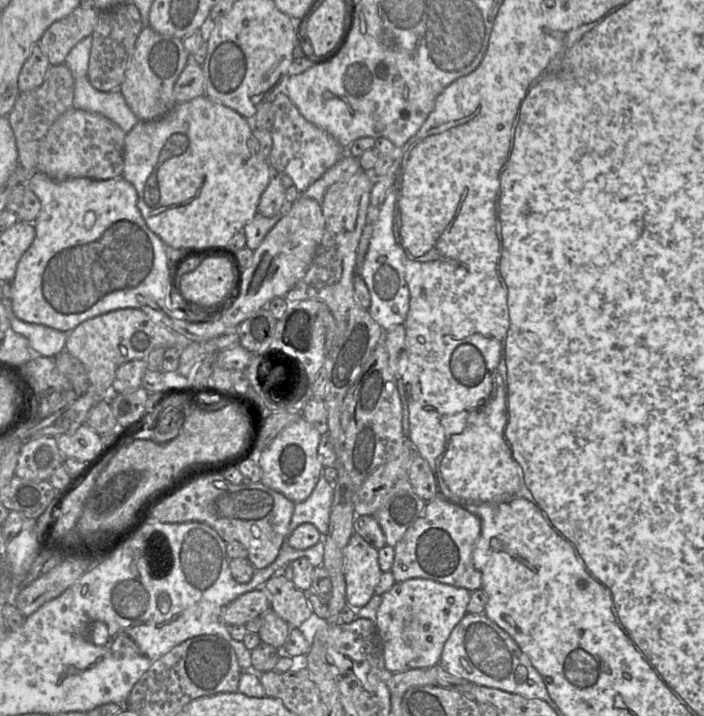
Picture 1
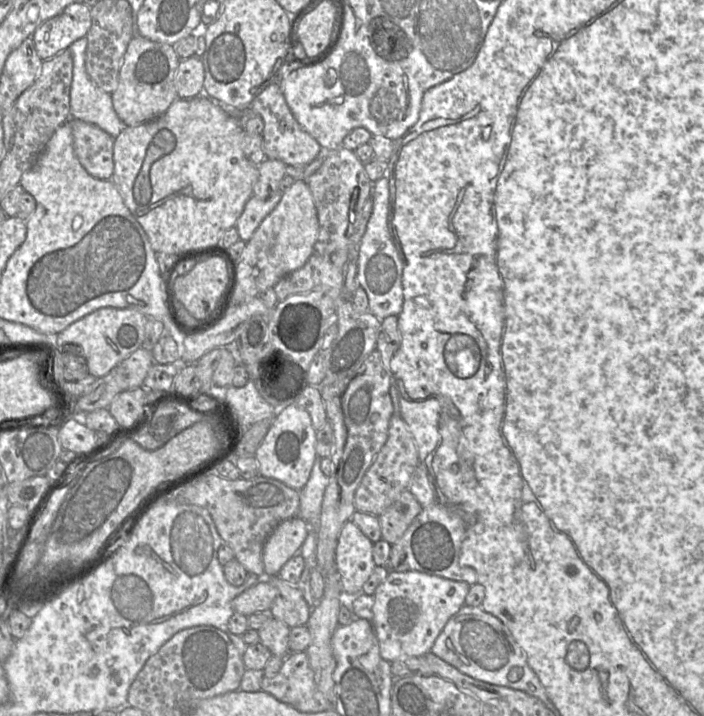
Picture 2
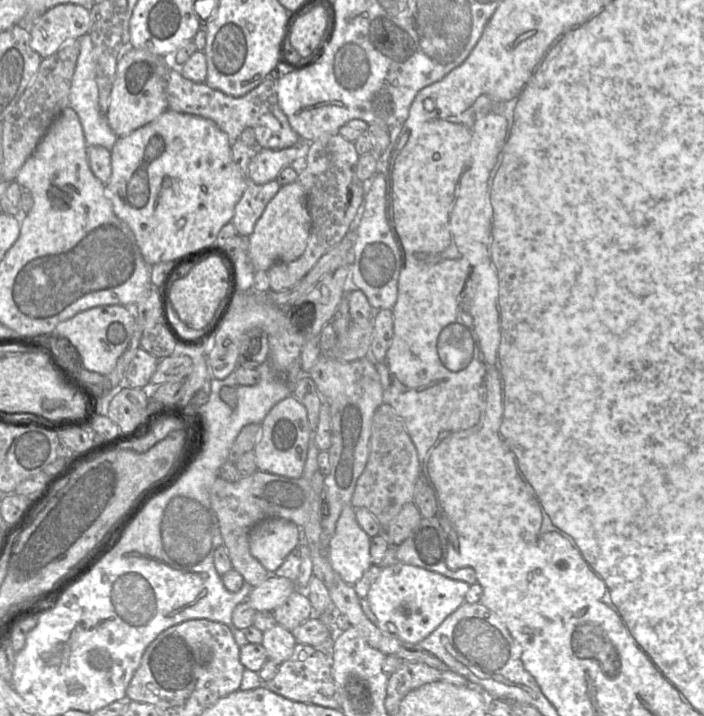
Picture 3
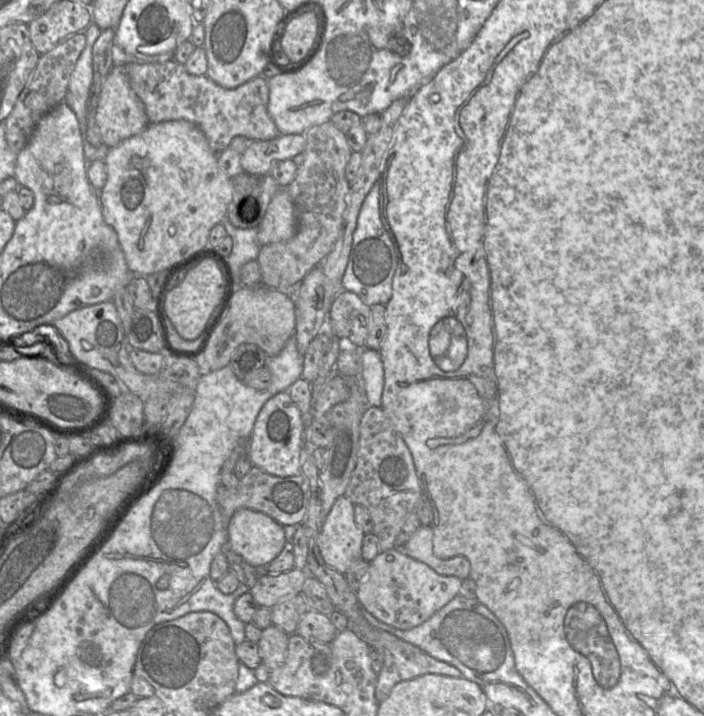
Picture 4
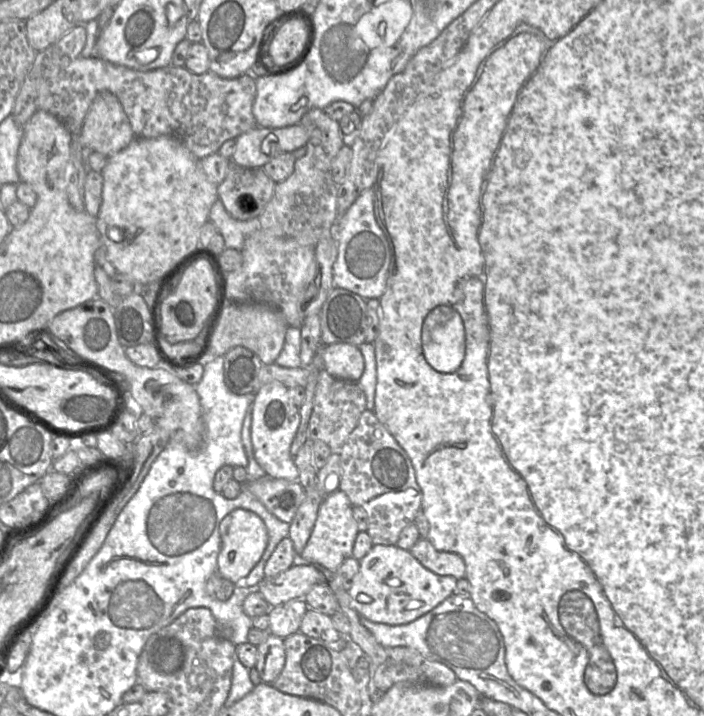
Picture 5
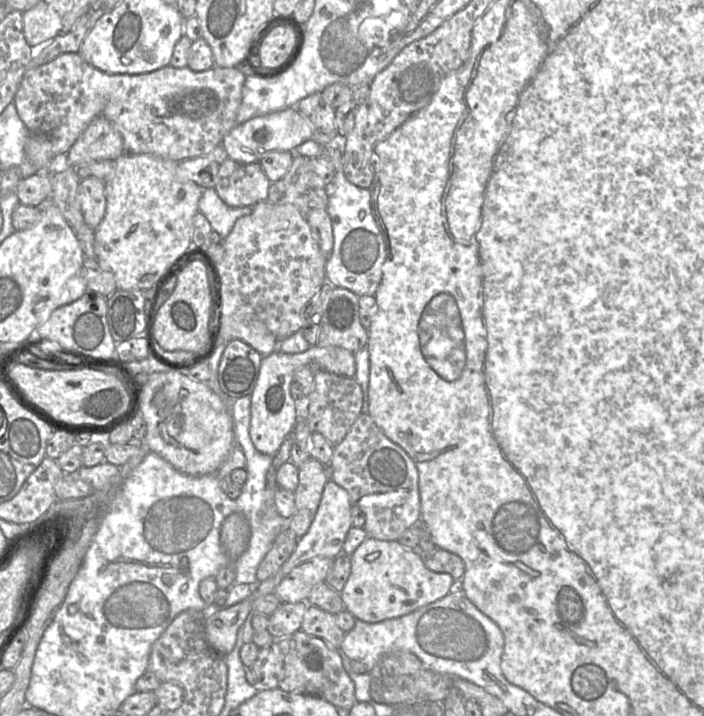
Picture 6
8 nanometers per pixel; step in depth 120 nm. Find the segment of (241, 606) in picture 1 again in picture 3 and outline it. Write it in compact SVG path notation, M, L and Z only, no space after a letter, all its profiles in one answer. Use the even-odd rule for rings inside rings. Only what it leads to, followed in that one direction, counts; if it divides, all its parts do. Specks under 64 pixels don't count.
M269 574L265 581L251 589L247 602L256 611L271 611L282 605L296 589L294 581Z

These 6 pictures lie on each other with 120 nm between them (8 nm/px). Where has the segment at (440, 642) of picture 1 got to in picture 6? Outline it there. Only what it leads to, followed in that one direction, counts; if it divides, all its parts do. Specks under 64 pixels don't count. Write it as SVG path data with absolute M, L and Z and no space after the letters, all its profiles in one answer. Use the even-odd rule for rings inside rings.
M367 537L350 560L351 573L340 595L344 609L356 620L378 623L398 618L451 594L453 577L449 573L429 570L418 550L404 548L399 541Z

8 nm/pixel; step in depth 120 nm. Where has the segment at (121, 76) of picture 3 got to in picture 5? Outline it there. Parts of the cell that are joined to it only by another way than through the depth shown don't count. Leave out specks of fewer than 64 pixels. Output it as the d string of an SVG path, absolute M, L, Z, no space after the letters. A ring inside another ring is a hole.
M101 91L92 102L77 138L84 149L111 157L126 148L135 134L119 99L109 91Z

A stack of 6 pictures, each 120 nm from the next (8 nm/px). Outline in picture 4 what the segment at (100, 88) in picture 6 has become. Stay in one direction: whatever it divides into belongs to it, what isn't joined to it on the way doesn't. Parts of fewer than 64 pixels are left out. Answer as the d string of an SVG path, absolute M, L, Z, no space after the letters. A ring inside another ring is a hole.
M169 60L164 63L133 62L124 64L132 90L144 105L149 123L185 120L197 125L210 148L221 152L236 136L249 140L271 140L280 132L268 113L268 79L257 76L240 86L227 89L206 75L192 75L184 65Z

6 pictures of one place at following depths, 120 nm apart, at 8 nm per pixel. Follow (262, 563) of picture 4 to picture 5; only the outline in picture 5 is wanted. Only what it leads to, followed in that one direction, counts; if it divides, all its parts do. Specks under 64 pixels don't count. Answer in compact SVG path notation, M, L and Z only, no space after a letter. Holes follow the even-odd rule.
M242 508L234 509L220 523L221 548L217 559L217 570L223 579L234 584L244 581L261 559L268 543L267 528L255 513Z

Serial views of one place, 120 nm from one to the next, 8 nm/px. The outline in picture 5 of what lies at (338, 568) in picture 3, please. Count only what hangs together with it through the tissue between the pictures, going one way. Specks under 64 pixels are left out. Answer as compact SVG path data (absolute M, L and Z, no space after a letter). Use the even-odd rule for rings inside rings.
M336 491L321 503L311 536L303 552L299 555L299 560L336 572L346 559L352 557L358 533L351 501L343 491Z

